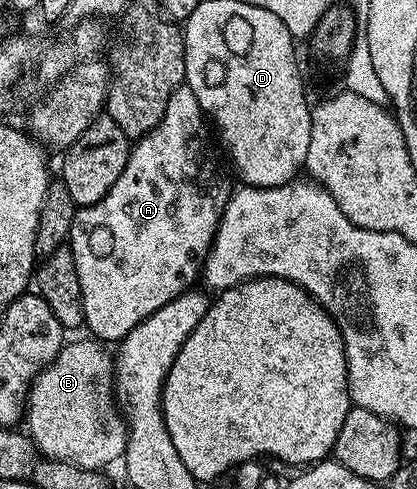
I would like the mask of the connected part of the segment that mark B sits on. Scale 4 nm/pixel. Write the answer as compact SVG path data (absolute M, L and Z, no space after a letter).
M85 338L86 340L74 340L67 343L58 351L58 356L49 366L42 369L30 386L30 394L26 398L26 411L24 413L24 428L34 447L38 449L41 455L51 460L62 460L66 464L74 464L77 468L89 468L91 470L106 470L113 460L121 461L126 454L126 418L118 407L118 401L114 395L114 356L106 353L101 343L93 338Z

